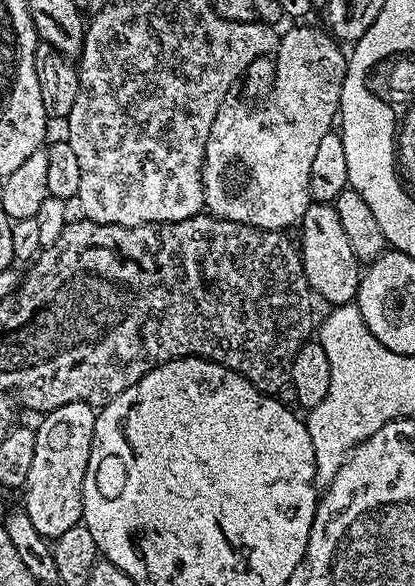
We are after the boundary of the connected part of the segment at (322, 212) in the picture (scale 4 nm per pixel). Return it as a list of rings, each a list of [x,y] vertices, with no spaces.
[[[313,201],[307,207],[307,211],[303,211],[299,222],[300,229],[301,262],[309,288],[320,300],[322,297],[326,301],[326,306],[350,304],[359,291],[363,265],[357,260],[355,251],[351,251],[351,243],[347,240],[339,220],[339,211],[335,211],[330,202]]]

